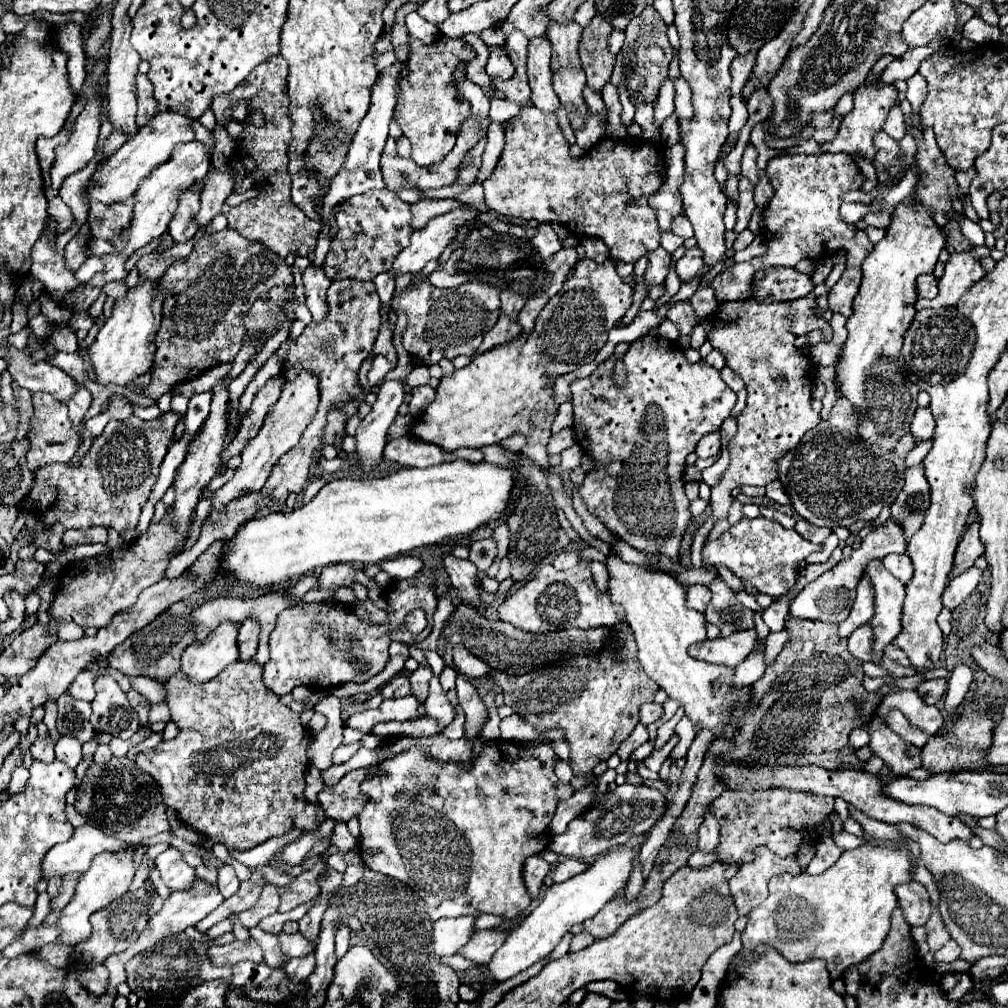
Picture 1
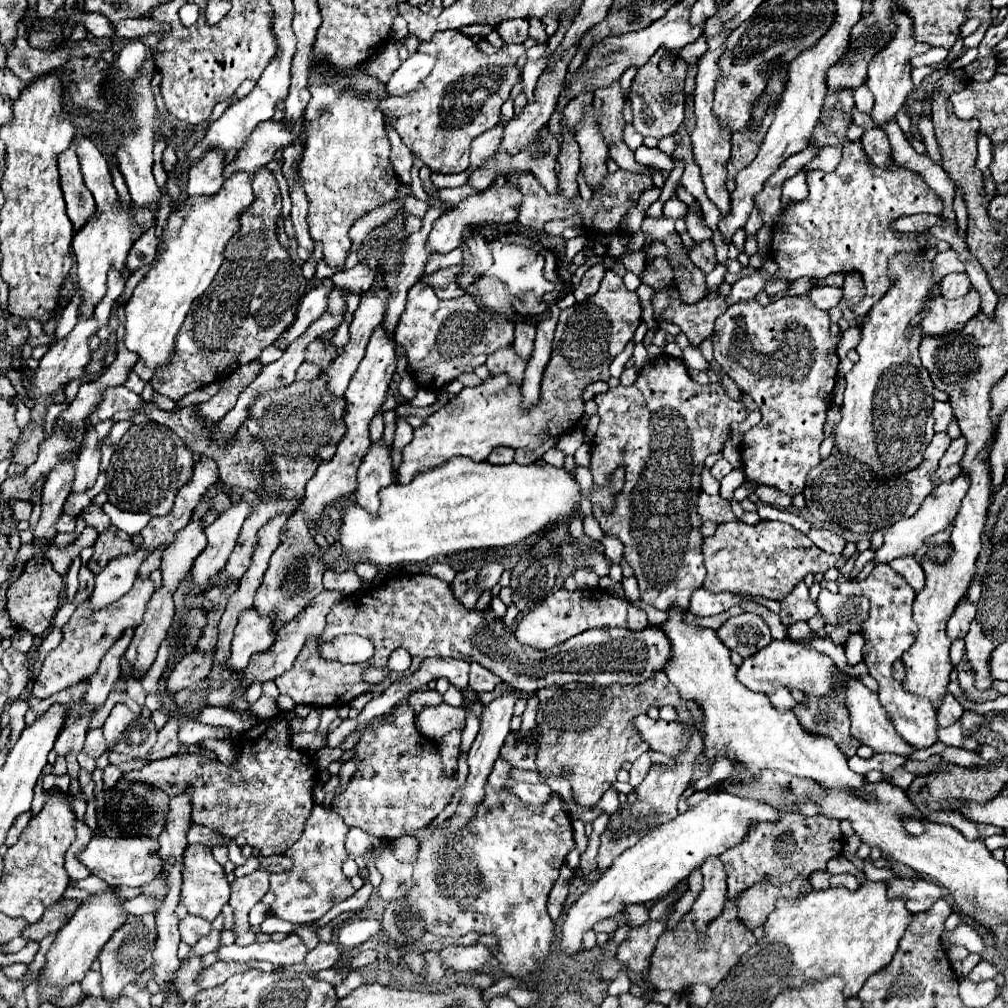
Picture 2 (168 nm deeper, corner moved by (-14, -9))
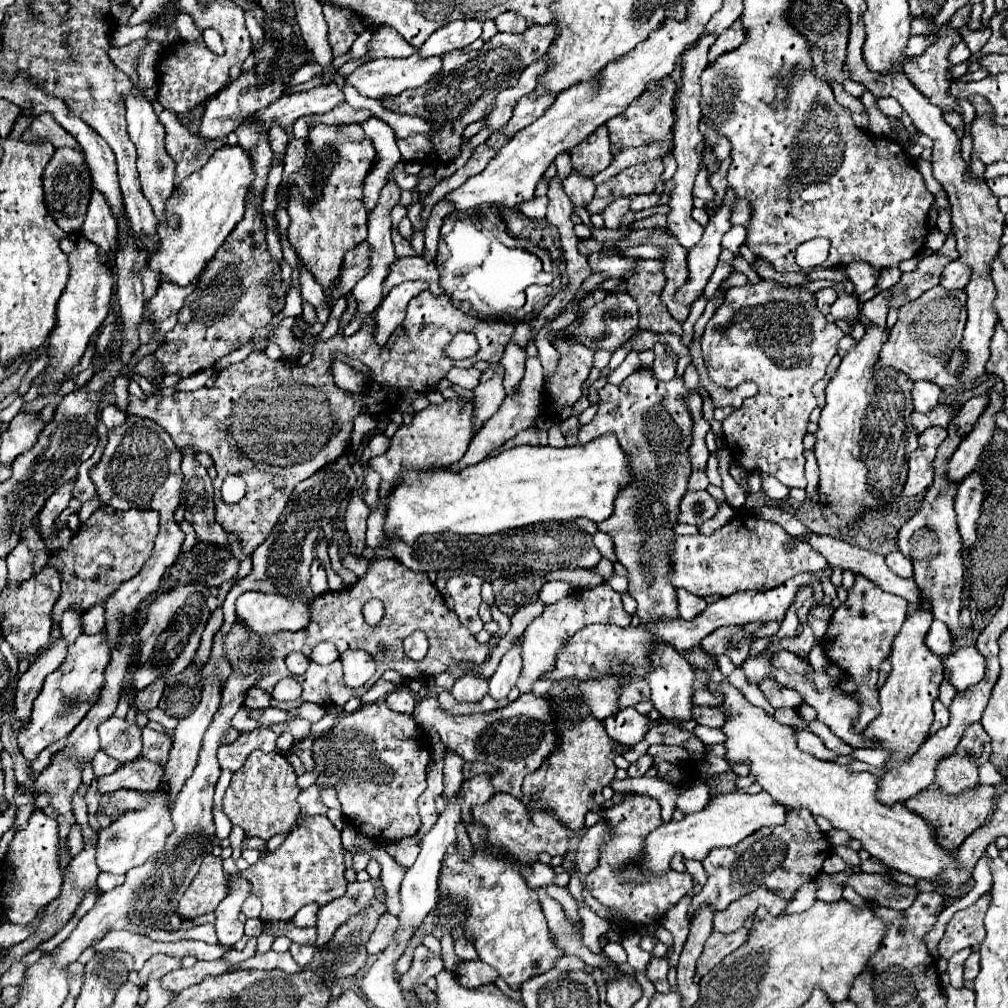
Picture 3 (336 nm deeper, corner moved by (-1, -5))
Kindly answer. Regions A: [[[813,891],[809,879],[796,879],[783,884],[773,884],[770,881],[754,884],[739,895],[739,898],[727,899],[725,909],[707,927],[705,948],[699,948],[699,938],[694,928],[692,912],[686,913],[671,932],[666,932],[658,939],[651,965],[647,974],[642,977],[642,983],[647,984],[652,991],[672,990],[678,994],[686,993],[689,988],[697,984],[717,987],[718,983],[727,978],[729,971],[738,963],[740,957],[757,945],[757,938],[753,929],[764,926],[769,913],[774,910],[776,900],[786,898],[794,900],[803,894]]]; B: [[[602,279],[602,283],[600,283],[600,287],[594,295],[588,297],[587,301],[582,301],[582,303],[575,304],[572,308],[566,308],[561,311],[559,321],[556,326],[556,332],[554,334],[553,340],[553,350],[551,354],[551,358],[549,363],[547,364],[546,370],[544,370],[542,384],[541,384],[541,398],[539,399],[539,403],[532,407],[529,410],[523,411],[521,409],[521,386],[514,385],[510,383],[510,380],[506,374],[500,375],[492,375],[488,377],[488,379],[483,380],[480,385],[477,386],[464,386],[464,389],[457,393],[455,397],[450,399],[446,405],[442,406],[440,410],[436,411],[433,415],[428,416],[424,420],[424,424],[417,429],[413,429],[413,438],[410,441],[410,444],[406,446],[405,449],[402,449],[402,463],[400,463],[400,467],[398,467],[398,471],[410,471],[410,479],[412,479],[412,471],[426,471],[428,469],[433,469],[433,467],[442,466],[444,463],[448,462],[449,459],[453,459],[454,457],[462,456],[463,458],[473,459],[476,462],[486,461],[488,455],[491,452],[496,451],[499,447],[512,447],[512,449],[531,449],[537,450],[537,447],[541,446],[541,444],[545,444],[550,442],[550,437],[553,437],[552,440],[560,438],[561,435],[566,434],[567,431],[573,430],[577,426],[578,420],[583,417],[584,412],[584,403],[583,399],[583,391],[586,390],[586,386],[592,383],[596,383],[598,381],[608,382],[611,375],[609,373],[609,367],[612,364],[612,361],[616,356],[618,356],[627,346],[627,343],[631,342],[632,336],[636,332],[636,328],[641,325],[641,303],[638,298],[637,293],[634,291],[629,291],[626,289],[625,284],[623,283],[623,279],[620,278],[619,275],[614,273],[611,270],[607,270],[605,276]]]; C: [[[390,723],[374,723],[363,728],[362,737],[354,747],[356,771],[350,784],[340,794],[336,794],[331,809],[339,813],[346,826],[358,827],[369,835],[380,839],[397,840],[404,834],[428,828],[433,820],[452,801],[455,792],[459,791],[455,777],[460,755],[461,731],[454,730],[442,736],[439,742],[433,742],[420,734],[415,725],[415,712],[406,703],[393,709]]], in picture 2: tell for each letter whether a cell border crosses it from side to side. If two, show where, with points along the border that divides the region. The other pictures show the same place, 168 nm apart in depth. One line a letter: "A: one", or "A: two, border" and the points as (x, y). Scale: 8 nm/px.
A: two, border (737, 898), (736, 917), (747, 928), (752, 930)
B: one
C: two, border (438, 743), (437, 750), (441, 756), (443, 772), (447, 776), (454, 776)

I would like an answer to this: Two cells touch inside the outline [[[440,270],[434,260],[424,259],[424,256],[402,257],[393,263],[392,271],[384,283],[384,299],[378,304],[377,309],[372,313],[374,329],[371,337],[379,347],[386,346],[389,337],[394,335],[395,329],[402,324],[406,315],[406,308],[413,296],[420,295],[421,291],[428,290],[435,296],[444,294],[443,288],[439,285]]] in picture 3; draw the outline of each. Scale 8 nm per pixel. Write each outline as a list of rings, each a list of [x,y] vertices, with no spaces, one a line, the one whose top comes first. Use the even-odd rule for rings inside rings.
[[[424,256],[402,257],[393,263],[392,271],[384,283],[384,296],[387,296],[393,287],[406,281],[426,282],[428,291],[435,296],[444,294],[439,285],[440,270],[434,260],[424,259]]]
[[[406,281],[393,287],[392,291],[384,296],[377,309],[372,313],[374,329],[371,337],[375,344],[381,348],[386,346],[389,337],[394,335],[395,329],[404,321],[410,299],[426,290],[428,290],[426,282]]]

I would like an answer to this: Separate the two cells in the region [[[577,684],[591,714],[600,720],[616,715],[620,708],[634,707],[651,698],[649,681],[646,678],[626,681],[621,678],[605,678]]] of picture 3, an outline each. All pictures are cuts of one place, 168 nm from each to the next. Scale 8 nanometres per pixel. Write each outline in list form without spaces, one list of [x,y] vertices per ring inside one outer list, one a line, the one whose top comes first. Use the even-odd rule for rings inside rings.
[[[605,678],[578,682],[579,693],[589,706],[596,719],[604,720],[616,715],[620,707],[617,699],[624,680],[621,678]]]
[[[633,678],[626,680],[623,687],[620,688],[617,706],[620,708],[634,707],[639,702],[650,700],[650,698],[651,689],[649,681],[646,678]]]

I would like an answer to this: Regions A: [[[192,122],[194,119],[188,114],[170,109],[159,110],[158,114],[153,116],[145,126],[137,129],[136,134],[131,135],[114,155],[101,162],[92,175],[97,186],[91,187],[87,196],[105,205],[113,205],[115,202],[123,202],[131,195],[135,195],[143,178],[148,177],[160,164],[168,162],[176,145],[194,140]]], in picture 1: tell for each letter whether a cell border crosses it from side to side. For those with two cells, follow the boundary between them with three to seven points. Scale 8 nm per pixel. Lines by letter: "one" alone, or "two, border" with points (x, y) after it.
A: one

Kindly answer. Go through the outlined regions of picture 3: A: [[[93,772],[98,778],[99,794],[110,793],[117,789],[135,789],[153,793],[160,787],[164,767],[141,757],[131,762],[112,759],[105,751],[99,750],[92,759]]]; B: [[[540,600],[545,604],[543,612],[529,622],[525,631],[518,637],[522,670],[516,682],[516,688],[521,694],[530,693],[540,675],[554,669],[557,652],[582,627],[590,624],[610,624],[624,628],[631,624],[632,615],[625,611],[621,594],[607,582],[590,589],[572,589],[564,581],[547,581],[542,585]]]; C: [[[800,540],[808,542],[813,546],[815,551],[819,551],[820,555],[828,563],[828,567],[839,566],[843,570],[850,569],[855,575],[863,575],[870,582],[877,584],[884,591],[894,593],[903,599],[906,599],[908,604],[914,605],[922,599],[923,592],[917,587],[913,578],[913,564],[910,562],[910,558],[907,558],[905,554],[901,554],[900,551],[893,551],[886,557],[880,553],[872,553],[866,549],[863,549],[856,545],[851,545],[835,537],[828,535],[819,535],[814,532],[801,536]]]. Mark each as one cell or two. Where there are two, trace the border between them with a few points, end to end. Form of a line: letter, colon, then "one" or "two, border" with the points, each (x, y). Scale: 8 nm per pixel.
A: two, border (124, 763), (112, 773), (97, 777)
B: two, border (572, 590), (554, 602), (545, 604)
C: two, border (885, 557), (884, 561), (890, 570), (898, 576), (912, 578)

